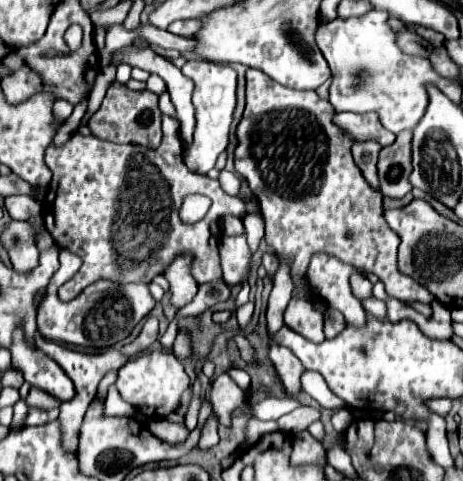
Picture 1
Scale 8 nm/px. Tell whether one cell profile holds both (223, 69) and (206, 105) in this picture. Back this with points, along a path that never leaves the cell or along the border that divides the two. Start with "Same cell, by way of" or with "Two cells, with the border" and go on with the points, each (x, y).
Same cell, by way of (207, 83)

